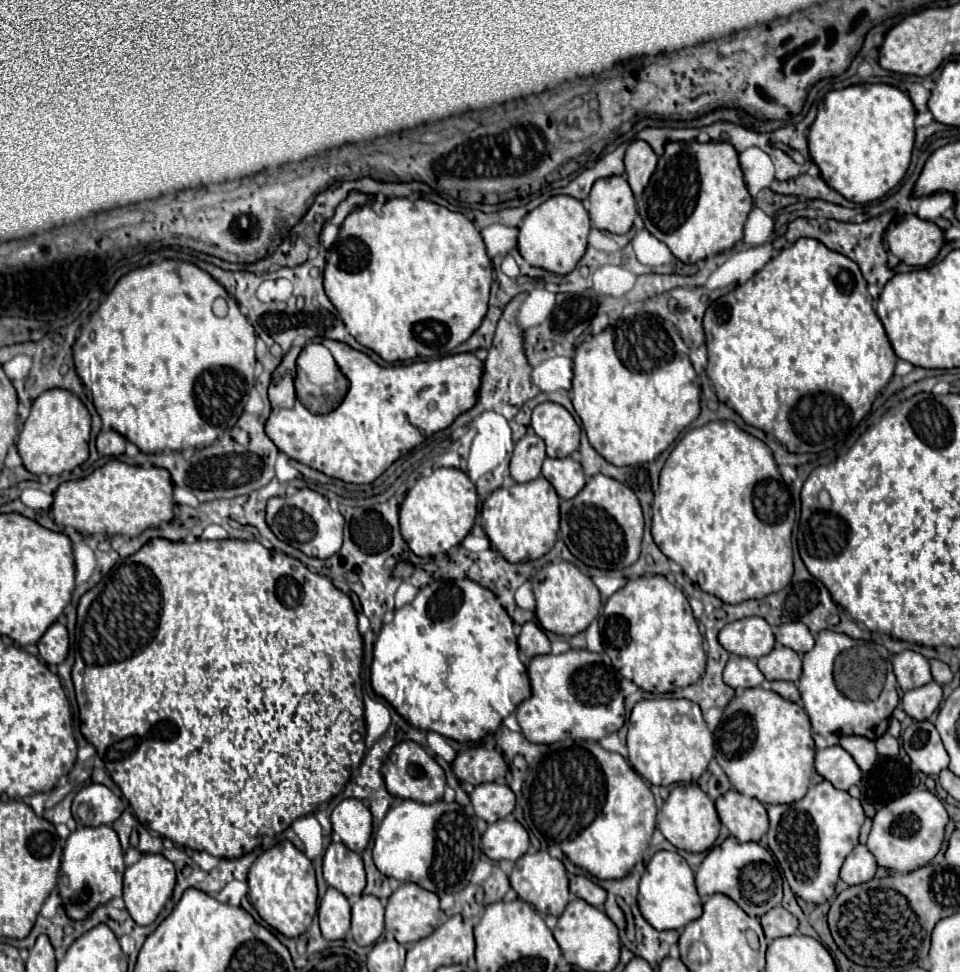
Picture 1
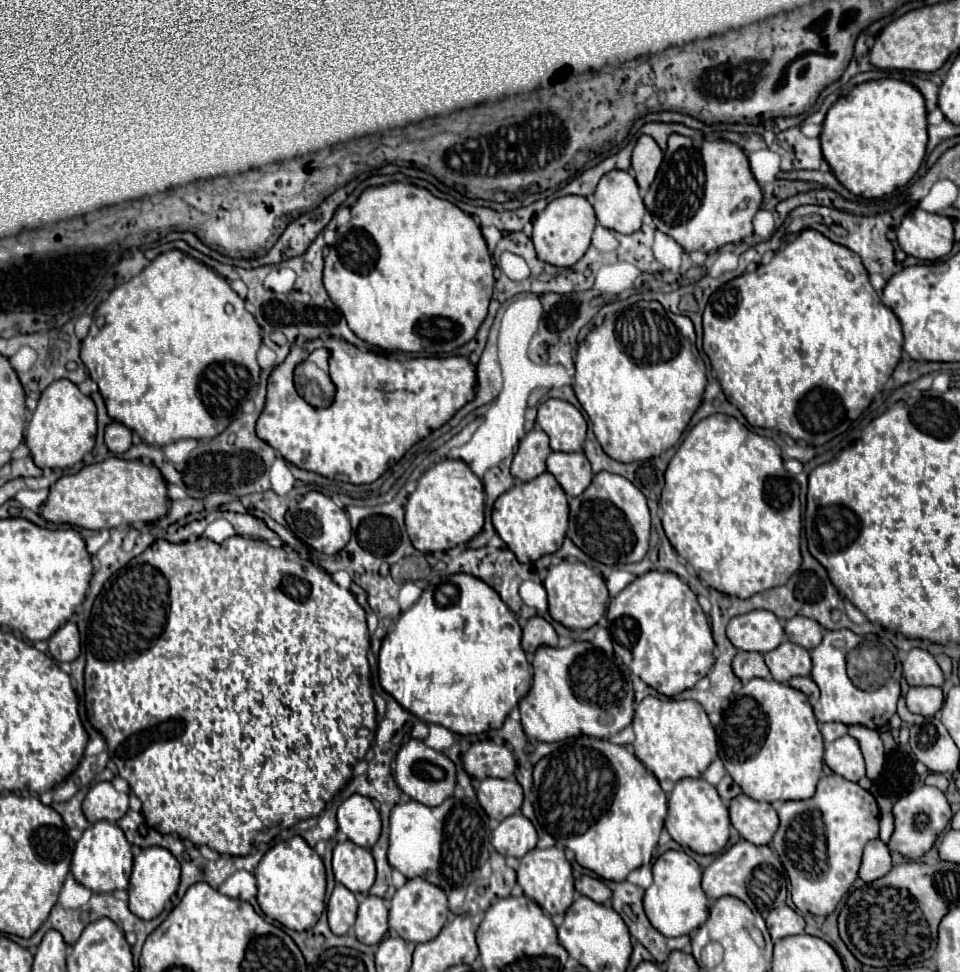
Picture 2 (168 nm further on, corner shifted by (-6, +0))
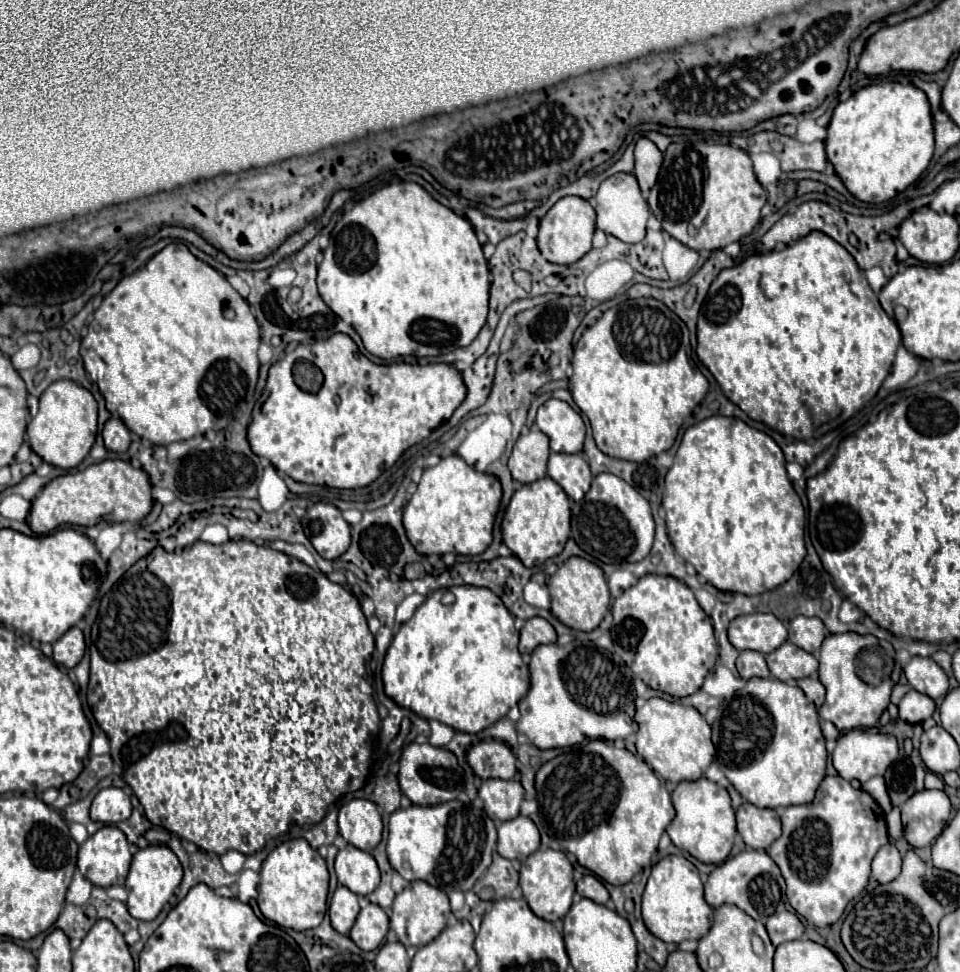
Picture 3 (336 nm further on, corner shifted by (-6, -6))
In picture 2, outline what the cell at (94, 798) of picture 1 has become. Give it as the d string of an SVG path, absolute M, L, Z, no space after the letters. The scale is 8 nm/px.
M101 781L89 789L81 807L89 825L97 821L117 823L129 809L129 797L119 793L109 781Z

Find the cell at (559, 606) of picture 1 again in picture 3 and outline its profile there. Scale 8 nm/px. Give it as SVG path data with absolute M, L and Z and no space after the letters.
M569 557L557 569L557 573L547 579L547 587L551 591L551 613L571 629L593 631L609 611L611 595L605 581L605 573L601 571L601 567L583 557Z

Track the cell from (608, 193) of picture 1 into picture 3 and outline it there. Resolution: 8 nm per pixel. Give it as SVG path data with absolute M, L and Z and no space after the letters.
M617 173L605 179L597 191L597 195L591 199L593 209L597 211L597 227L605 231L607 235L613 235L625 243L637 243L645 237L645 225L649 219L649 205L641 197L637 179L633 173Z

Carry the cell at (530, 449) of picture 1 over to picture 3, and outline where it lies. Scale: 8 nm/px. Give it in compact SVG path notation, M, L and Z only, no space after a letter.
M531 429L515 441L509 457L509 471L519 483L533 483L547 475L547 457L549 437L539 429Z

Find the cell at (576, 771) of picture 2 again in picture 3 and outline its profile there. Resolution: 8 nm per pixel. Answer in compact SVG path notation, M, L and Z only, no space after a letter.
M603 739L589 741L567 753L557 755L537 771L537 801L543 811L551 813L551 825L561 849L573 853L579 865L591 869L597 877L611 885L629 883L657 851L659 837L669 821L675 817L675 809L667 789L661 785L653 769L627 749L617 749Z

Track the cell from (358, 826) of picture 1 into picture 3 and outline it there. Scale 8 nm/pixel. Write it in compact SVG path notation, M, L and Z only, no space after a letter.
M353 799L339 809L339 833L343 839L363 851L373 851L381 841L381 815L369 799Z

